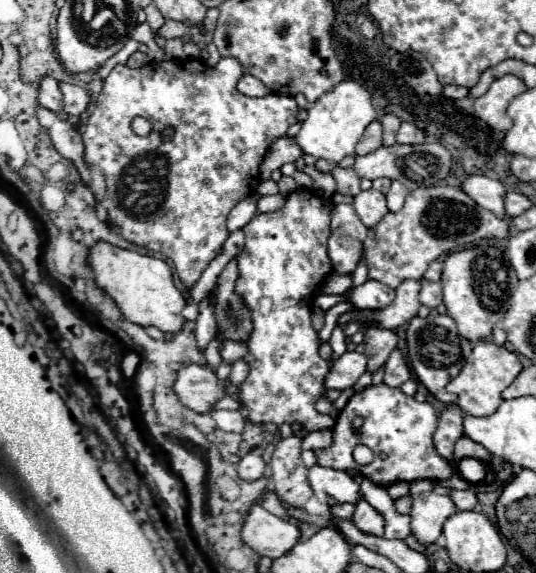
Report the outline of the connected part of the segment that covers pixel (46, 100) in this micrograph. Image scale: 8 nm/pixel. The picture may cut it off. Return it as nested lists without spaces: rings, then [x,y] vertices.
[[[51,77],[43,79],[43,83],[41,83],[41,87],[39,87],[39,103],[41,103],[45,109],[57,113],[59,119],[63,119],[63,121],[75,121],[73,115],[69,115],[69,113],[63,109],[63,93],[61,93],[61,89],[59,89],[59,83],[57,83],[55,79],[51,79]]]

